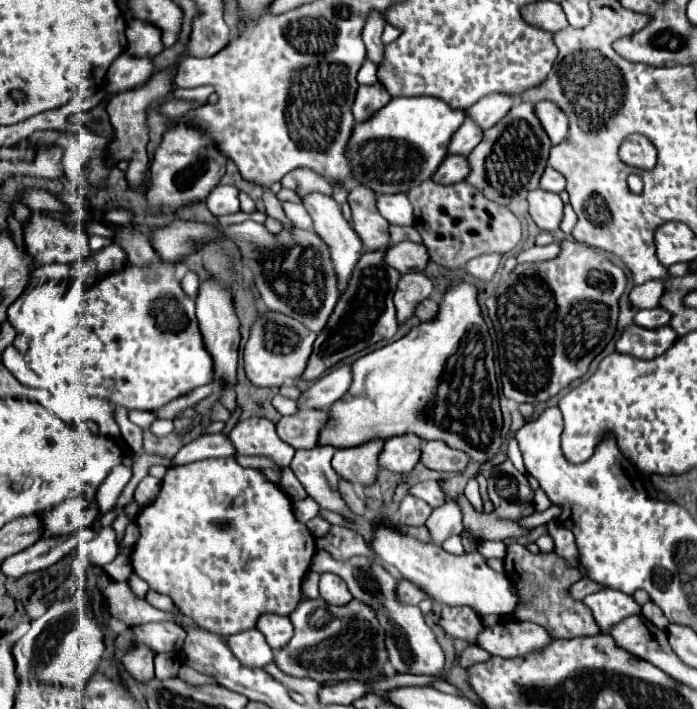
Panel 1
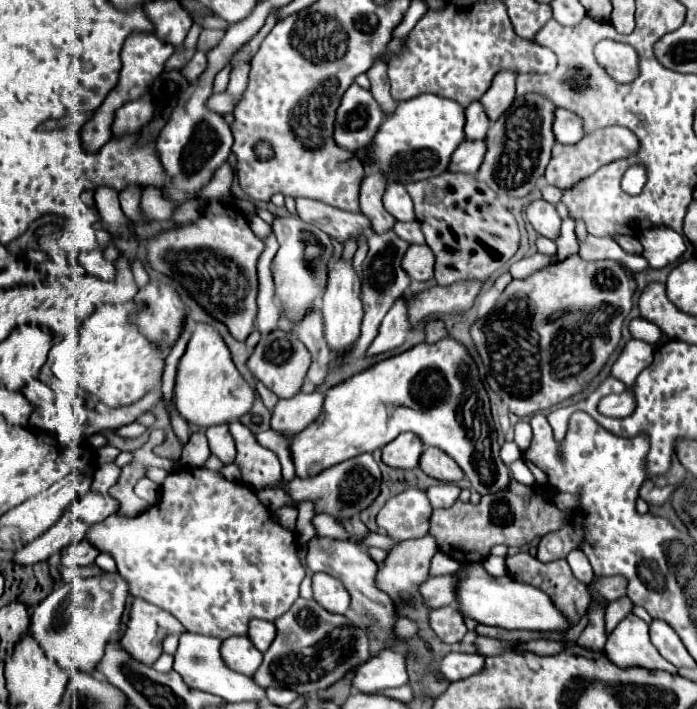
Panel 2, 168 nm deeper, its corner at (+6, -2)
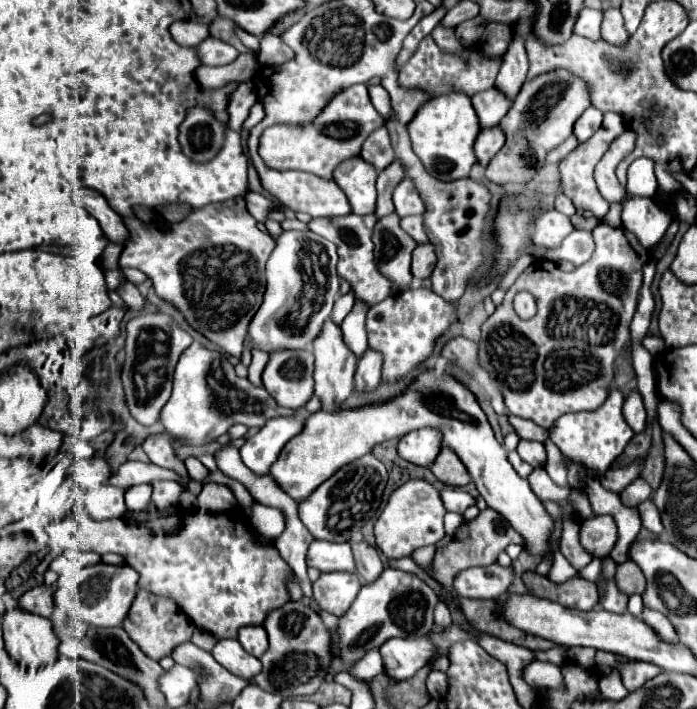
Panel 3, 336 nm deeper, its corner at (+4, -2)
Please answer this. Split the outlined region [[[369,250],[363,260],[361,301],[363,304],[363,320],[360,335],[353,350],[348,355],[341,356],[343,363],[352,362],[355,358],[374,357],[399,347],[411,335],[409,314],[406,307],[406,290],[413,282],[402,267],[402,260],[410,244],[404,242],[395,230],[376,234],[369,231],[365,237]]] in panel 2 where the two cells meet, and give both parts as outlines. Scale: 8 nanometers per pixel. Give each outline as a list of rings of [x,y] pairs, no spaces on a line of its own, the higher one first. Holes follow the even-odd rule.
[[[395,230],[385,231],[385,233],[376,234],[369,231],[365,237],[369,250],[363,260],[362,270],[364,273],[364,282],[362,282],[361,301],[363,304],[363,320],[361,322],[360,335],[353,350],[348,355],[341,356],[343,363],[352,362],[355,358],[361,358],[368,352],[369,345],[373,344],[373,339],[377,336],[379,325],[385,314],[390,311],[390,307],[395,304],[399,297],[406,295],[406,290],[413,282],[402,267],[402,260],[410,244],[404,242]]]
[[[406,295],[399,297],[390,311],[385,314],[373,344],[369,345],[365,357],[379,356],[399,347],[411,335],[409,314],[407,314]]]

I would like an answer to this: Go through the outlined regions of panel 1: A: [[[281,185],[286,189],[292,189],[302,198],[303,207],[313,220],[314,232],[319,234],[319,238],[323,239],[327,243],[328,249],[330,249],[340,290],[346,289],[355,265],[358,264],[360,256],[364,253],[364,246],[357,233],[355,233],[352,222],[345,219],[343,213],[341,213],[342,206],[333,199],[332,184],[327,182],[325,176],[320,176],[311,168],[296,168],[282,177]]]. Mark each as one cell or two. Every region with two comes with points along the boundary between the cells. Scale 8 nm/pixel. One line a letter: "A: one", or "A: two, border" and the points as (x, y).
A: two, border (331, 196), (324, 192), (312, 191), (302, 198)

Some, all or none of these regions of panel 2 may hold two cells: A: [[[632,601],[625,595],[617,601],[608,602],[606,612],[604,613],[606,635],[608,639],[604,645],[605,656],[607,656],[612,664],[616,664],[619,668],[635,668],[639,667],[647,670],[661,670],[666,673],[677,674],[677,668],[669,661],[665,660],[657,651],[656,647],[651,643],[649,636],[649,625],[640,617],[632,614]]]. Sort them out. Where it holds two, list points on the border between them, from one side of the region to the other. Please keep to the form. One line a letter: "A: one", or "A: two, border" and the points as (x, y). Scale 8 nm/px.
A: two, border (631, 614), (627, 614), (607, 635)

